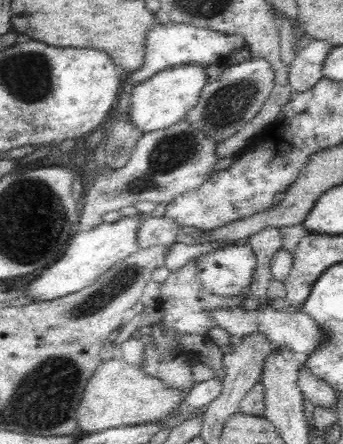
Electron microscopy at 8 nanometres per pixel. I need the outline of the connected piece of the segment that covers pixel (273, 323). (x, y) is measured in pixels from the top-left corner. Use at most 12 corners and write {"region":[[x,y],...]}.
{"region":[[224,309],[208,313],[232,338],[260,332],[308,357],[322,327],[306,312]]}

